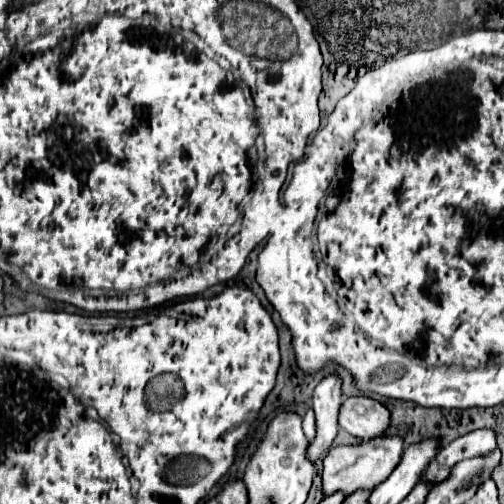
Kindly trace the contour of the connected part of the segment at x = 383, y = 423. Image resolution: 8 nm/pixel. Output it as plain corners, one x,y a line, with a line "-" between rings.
350,397
342,403
338,423
356,439
382,437
390,427
390,411
370,397

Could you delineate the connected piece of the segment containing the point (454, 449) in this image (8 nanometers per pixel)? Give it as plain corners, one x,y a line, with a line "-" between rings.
478,429
464,437
454,439
446,447
436,453
436,461
446,467
454,467
456,463
472,457
486,457
490,451
496,449
496,437
490,429

